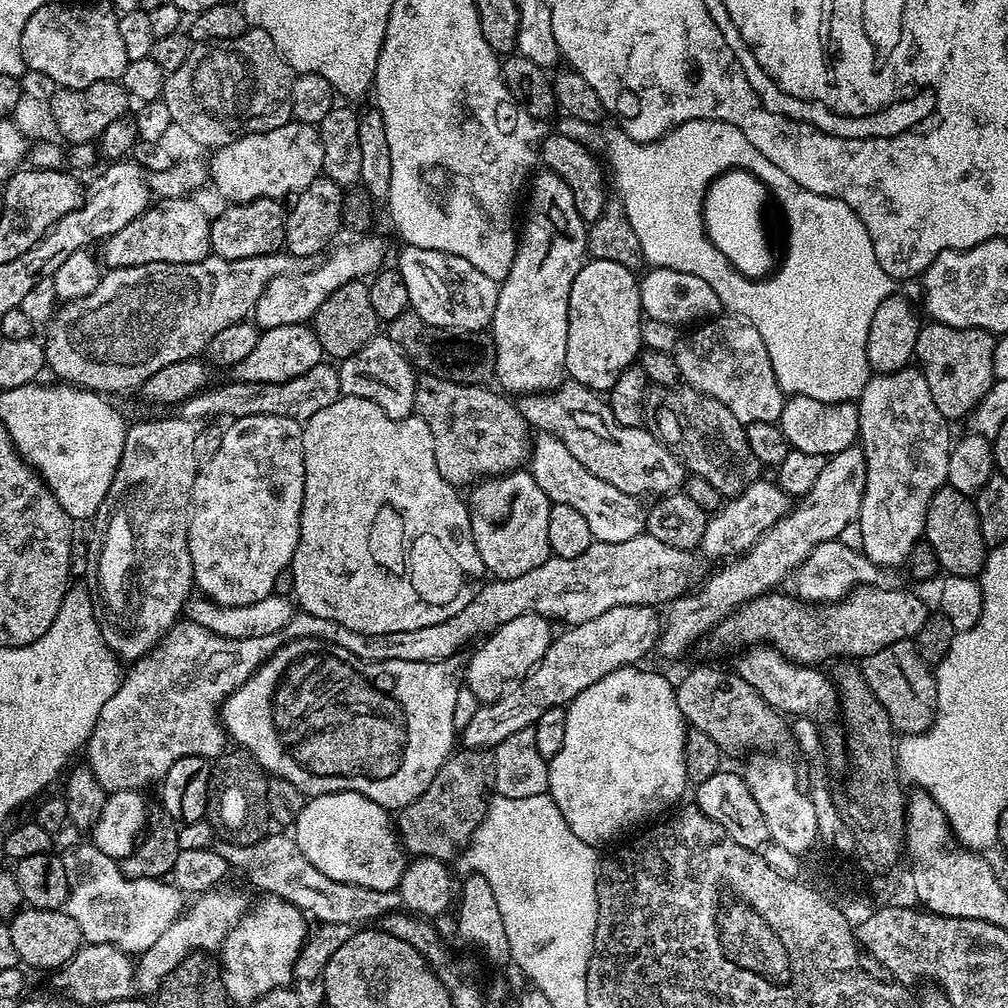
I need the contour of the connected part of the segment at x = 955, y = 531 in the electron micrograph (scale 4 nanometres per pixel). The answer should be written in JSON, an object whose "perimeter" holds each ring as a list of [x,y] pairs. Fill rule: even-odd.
{"perimeter":[[[945,486],[937,490],[928,507],[923,539],[938,554],[941,569],[949,576],[979,577],[984,571],[986,545],[976,505],[958,490]]]}

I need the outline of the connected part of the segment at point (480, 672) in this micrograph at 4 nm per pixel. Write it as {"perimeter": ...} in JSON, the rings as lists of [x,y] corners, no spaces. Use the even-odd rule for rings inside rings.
{"perimeter":[[[518,614],[510,622],[489,632],[483,637],[480,649],[468,660],[468,669],[462,672],[466,688],[473,692],[480,702],[497,700],[513,682],[520,680],[546,654],[554,639],[553,625],[538,614]]]}

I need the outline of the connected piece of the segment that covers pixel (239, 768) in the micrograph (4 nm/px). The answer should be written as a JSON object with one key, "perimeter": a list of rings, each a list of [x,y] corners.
{"perimeter":[[[243,750],[225,751],[215,757],[208,784],[206,820],[224,835],[230,844],[257,844],[269,823],[266,810],[266,786],[269,777],[263,768]]]}

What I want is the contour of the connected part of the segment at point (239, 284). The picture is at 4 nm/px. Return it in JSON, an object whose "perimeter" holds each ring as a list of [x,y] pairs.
{"perimeter":[[[209,254],[204,260],[194,262],[193,264],[178,265],[170,262],[149,262],[145,265],[109,268],[101,275],[96,289],[92,290],[90,294],[86,294],[85,297],[79,297],[76,300],[65,303],[47,325],[48,337],[43,337],[42,340],[44,345],[44,363],[47,371],[49,373],[52,371],[56,375],[53,377],[65,385],[75,385],[77,388],[88,389],[96,393],[128,392],[131,388],[132,391],[138,390],[152,374],[158,374],[158,370],[162,370],[164,366],[174,366],[174,362],[182,362],[183,360],[199,357],[207,349],[208,343],[218,334],[222,334],[222,330],[226,330],[226,326],[241,323],[247,317],[244,315],[247,312],[249,315],[255,309],[262,290],[266,290],[269,282],[274,278],[293,271],[291,269],[292,263],[294,263],[293,257],[288,254],[273,254],[271,256],[259,256],[258,258],[242,258],[241,260],[223,260],[221,256]]]}

